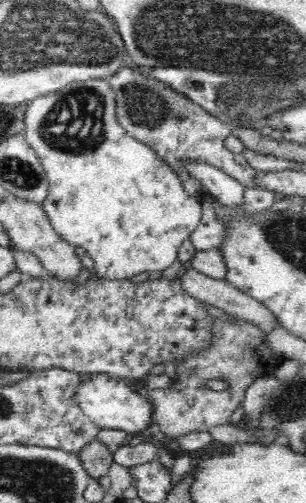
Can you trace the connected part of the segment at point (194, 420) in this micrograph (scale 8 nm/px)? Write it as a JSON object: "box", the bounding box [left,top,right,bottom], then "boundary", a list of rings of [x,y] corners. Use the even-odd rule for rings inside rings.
{"box":[146,320,281,441],"boundary":[[[219,320],[217,330],[221,330],[221,338],[217,339],[217,346],[213,350],[191,358],[189,363],[177,365],[171,385],[148,390],[146,397],[154,405],[154,421],[173,441],[193,431],[209,432],[212,427],[229,424],[231,415],[244,401],[249,385],[281,362],[281,359],[275,360],[269,354],[265,334],[251,323],[237,320],[231,324]],[[210,378],[222,379],[225,385],[222,391],[211,390],[204,384]]]}

